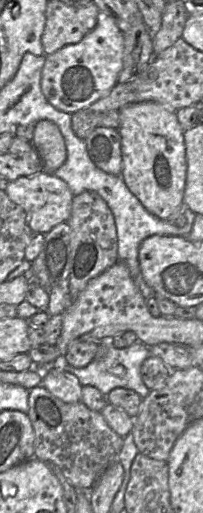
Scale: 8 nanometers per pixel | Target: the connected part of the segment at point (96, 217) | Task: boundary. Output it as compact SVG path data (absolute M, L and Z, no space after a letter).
M84 191L72 200L71 214L66 221L71 229L69 293L72 302L95 277L118 261L117 233L113 214L105 200L94 191Z

